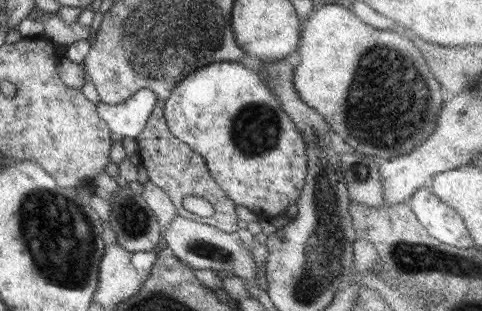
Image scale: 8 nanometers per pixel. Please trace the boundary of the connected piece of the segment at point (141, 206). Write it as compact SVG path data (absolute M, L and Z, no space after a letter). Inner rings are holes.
M120 187L114 195L110 195L110 206L112 211L110 212L109 226L114 232L116 232L117 243L128 250L128 252L150 252L154 250L154 247L160 242L163 237L163 229L158 224L158 219L154 211L149 207L149 204L144 200L143 195L135 194L130 187Z

